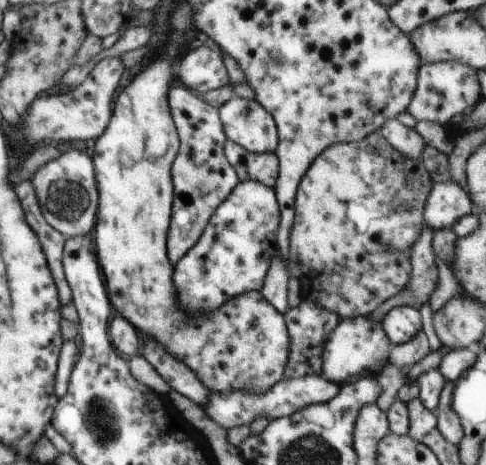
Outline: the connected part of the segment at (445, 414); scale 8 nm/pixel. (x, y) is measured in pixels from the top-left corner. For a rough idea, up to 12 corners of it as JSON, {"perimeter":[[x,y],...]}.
{"perimeter":[[445,380],[434,412],[442,437],[457,445],[463,431]]}

